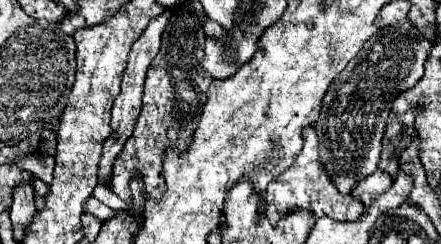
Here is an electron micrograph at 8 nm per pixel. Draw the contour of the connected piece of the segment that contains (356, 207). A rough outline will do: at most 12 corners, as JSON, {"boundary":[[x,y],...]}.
{"boundary":[[305,128],[295,164],[267,186],[267,216],[291,208],[357,220],[365,210],[343,196],[319,160],[319,136]]}

